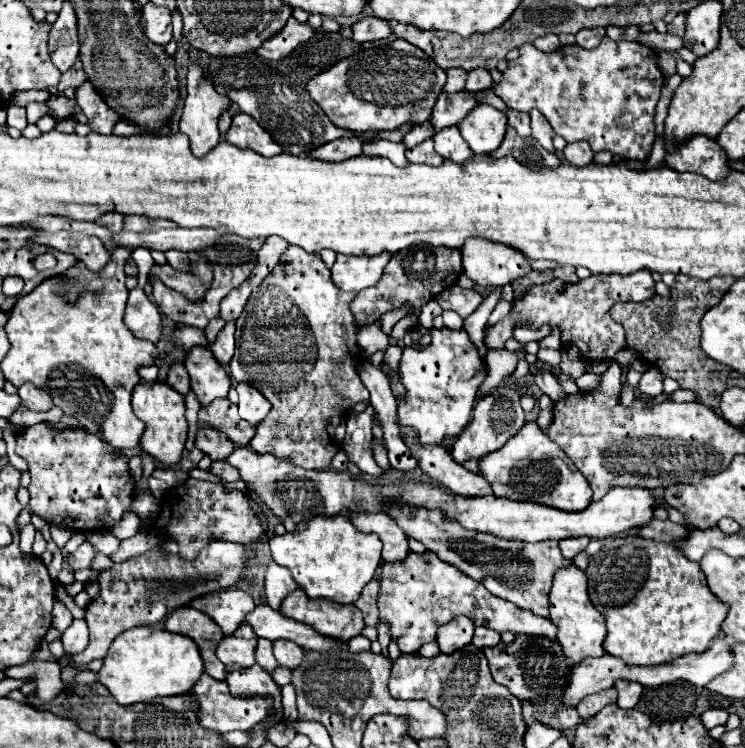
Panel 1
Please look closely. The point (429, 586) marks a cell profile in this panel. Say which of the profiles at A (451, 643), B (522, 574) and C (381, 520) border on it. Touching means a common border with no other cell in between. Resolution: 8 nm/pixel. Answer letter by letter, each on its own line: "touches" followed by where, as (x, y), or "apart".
A: touches (452, 619)
B: touches (484, 586)
C: touches (398, 560)

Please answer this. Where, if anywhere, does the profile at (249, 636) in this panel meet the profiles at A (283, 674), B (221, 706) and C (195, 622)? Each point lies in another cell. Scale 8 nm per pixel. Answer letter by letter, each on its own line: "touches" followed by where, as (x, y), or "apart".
A: apart
B: apart
C: touches (216, 654)

